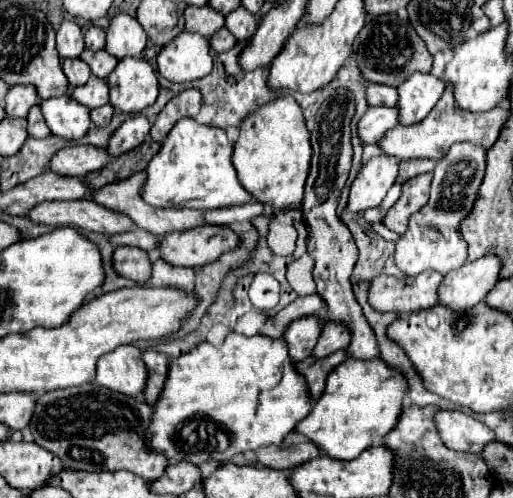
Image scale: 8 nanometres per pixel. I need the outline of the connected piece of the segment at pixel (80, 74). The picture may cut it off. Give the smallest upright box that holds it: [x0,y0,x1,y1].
[62,58,90,88]

